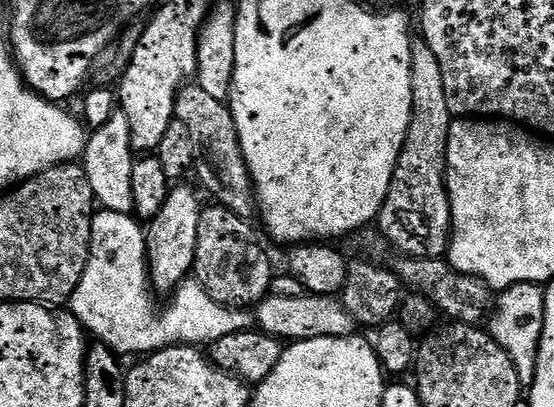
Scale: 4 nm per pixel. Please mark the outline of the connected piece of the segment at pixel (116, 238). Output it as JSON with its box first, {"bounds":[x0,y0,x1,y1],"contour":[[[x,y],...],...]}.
{"bounds":[69,208,257,355],"contour":[[[100,208],[91,218],[91,248],[87,250],[87,266],[81,275],[81,283],[77,283],[69,302],[69,308],[75,312],[76,319],[95,336],[94,340],[98,344],[106,345],[116,355],[124,355],[123,353],[150,355],[158,353],[161,349],[167,349],[170,345],[207,347],[217,339],[225,339],[225,335],[256,328],[257,322],[248,310],[218,305],[203,290],[198,280],[184,281],[174,290],[174,297],[175,301],[169,302],[160,313],[155,310],[156,298],[149,284],[144,226],[131,213],[118,213],[112,209]]]}

